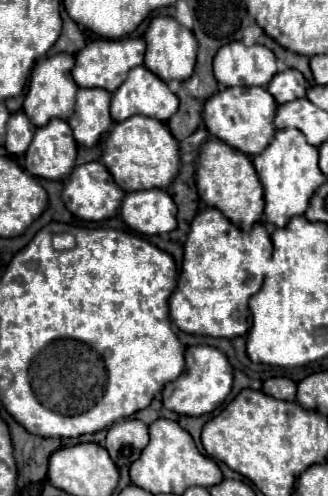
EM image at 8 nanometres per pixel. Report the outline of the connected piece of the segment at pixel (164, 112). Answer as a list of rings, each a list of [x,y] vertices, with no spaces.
[[[136,67],[128,73],[124,85],[112,93],[110,115],[114,123],[126,121],[132,115],[146,115],[158,121],[168,121],[178,109],[178,97],[160,77],[146,67]]]

